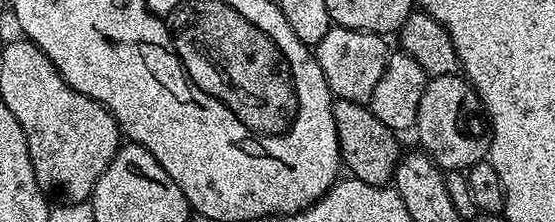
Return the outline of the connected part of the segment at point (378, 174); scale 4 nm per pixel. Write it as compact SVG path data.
M335 100L332 119L336 119L338 150L342 156L342 165L350 168L349 176L364 183L389 186L393 182L400 156L399 134L384 127L384 123L380 123L380 119L376 119L376 115L372 115L372 111L366 105L357 105L351 101Z

